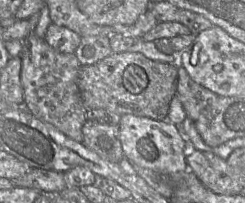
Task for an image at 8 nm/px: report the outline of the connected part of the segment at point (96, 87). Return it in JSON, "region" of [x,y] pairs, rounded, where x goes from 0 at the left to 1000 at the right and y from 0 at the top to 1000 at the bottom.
{"region":[[[457,261],[420,296],[331,325],[318,433],[355,537],[429,537],[486,567],[535,562],[637,596],[682,591],[694,507],[722,463],[727,345],[686,315],[600,286],[580,261]]]}

